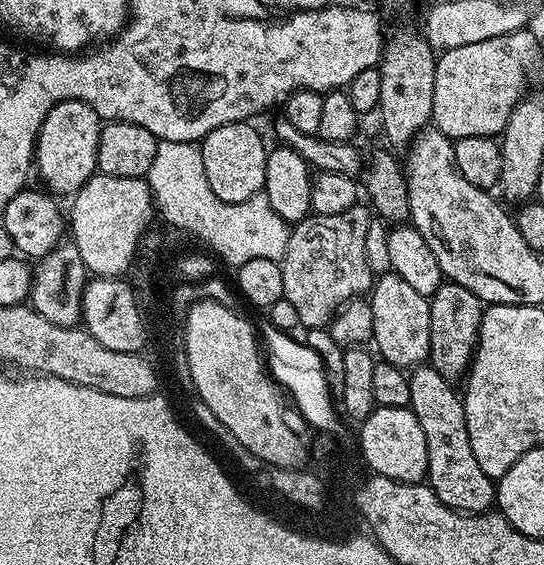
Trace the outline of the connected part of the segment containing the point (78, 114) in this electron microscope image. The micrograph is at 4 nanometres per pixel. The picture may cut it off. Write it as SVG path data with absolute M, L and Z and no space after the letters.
M67 100L50 110L46 122L40 127L34 153L34 168L37 173L40 171L45 189L53 193L75 194L91 176L97 175L96 159L101 127L100 115L81 100Z

